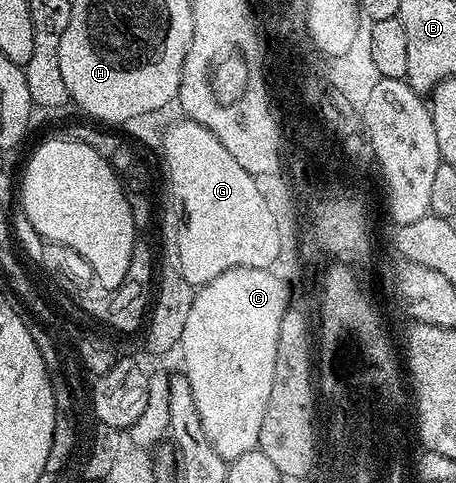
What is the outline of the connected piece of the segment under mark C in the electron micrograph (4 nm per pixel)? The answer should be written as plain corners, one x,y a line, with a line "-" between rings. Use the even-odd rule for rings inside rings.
236,266
223,272
195,294
185,329
178,344
183,360
183,375
190,384
196,411
208,440
226,462
256,449
264,409
271,396
275,374
275,355
278,347
279,326
291,303
289,288
272,269

